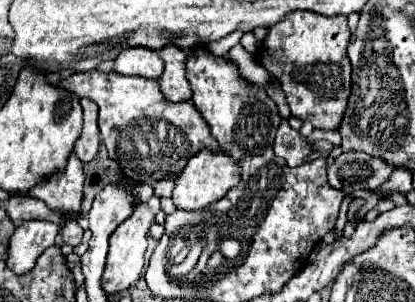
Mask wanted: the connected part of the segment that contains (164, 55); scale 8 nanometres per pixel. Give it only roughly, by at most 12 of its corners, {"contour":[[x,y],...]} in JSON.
{"contour":[[174,44],[158,54],[166,64],[158,80],[170,102],[190,100],[188,54]]}

